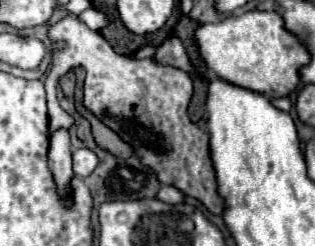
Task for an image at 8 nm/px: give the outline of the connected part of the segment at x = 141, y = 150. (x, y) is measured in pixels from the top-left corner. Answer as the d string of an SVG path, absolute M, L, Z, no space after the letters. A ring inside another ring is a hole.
M65 16L59 24L49 28L49 36L53 40L63 40L65 48L59 52L53 52L53 66L51 72L47 74L45 88L47 88L47 109L49 117L49 134L65 128L69 130L73 124L73 118L59 106L57 88L61 76L71 70L71 66L82 66L86 70L86 78L83 86L83 103L105 126L115 130L125 142L129 142L135 152L141 156L141 162L153 168L161 184L169 184L179 188L185 196L197 198L211 214L221 214L223 212L223 200L217 192L217 182L215 182L215 170L209 160L209 136L205 130L197 128L189 118L187 118L187 106L193 96L193 82L187 72L175 68L175 66L161 66L155 58L129 58L115 54L113 48L107 44L107 40L101 38L99 32L89 30L83 22L79 22L75 16Z

